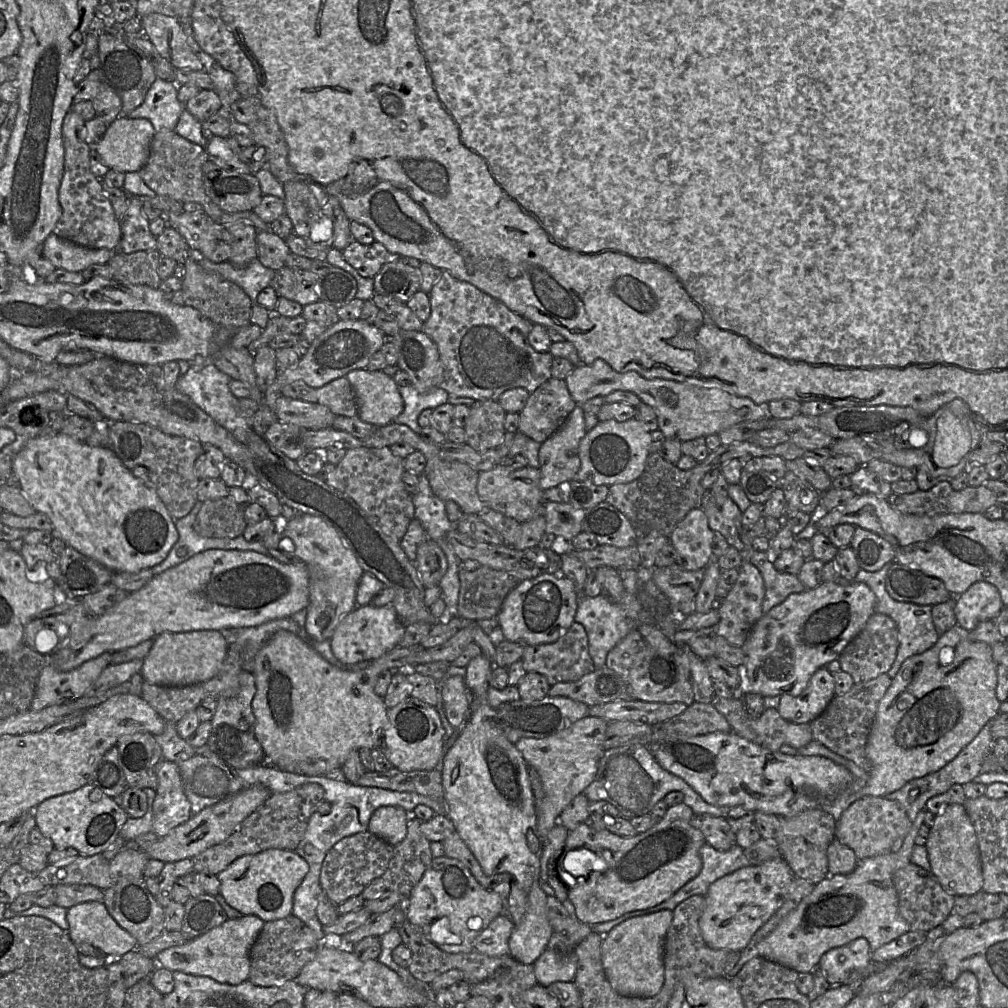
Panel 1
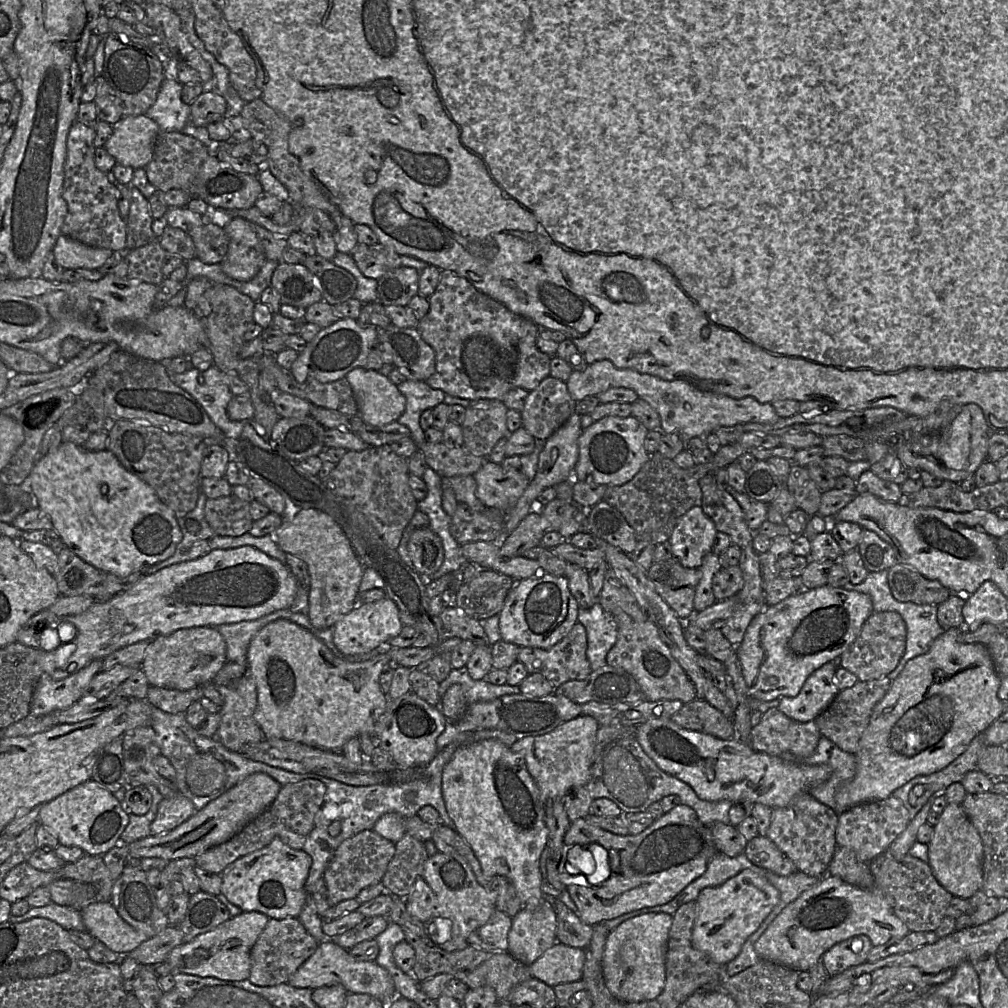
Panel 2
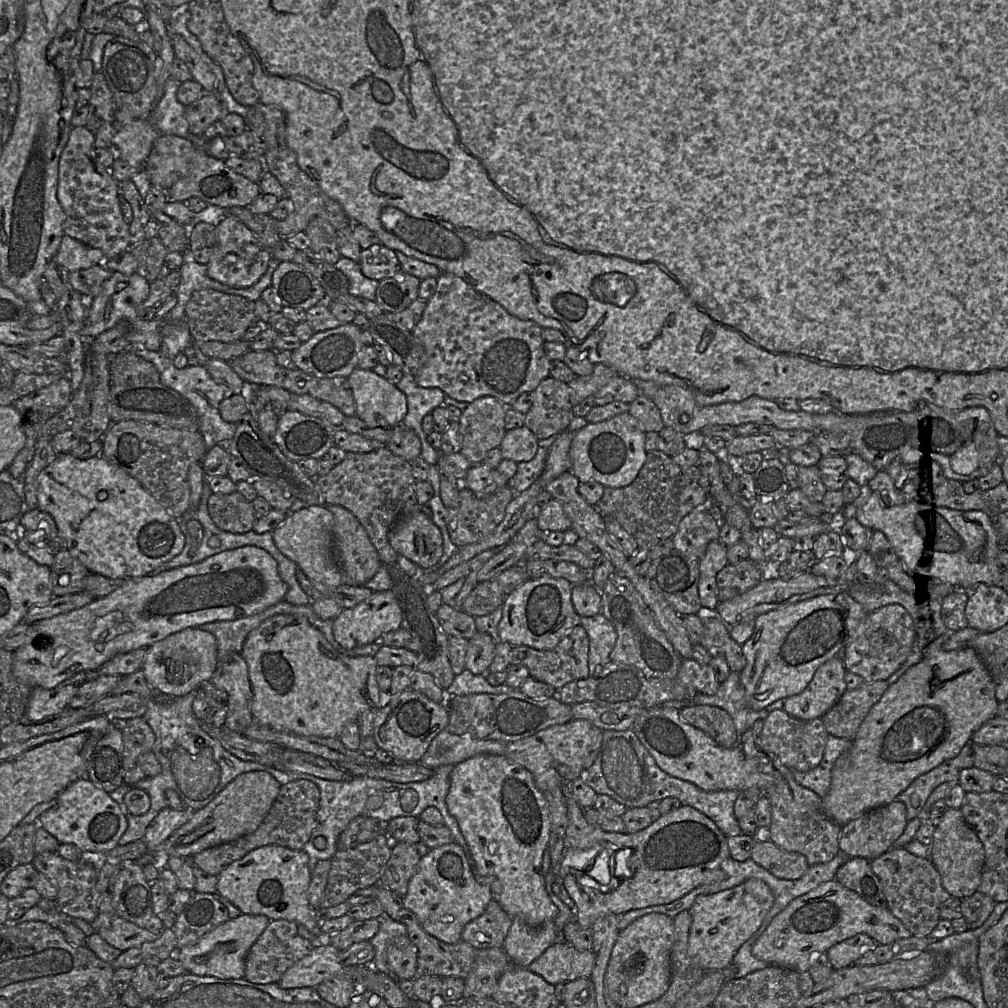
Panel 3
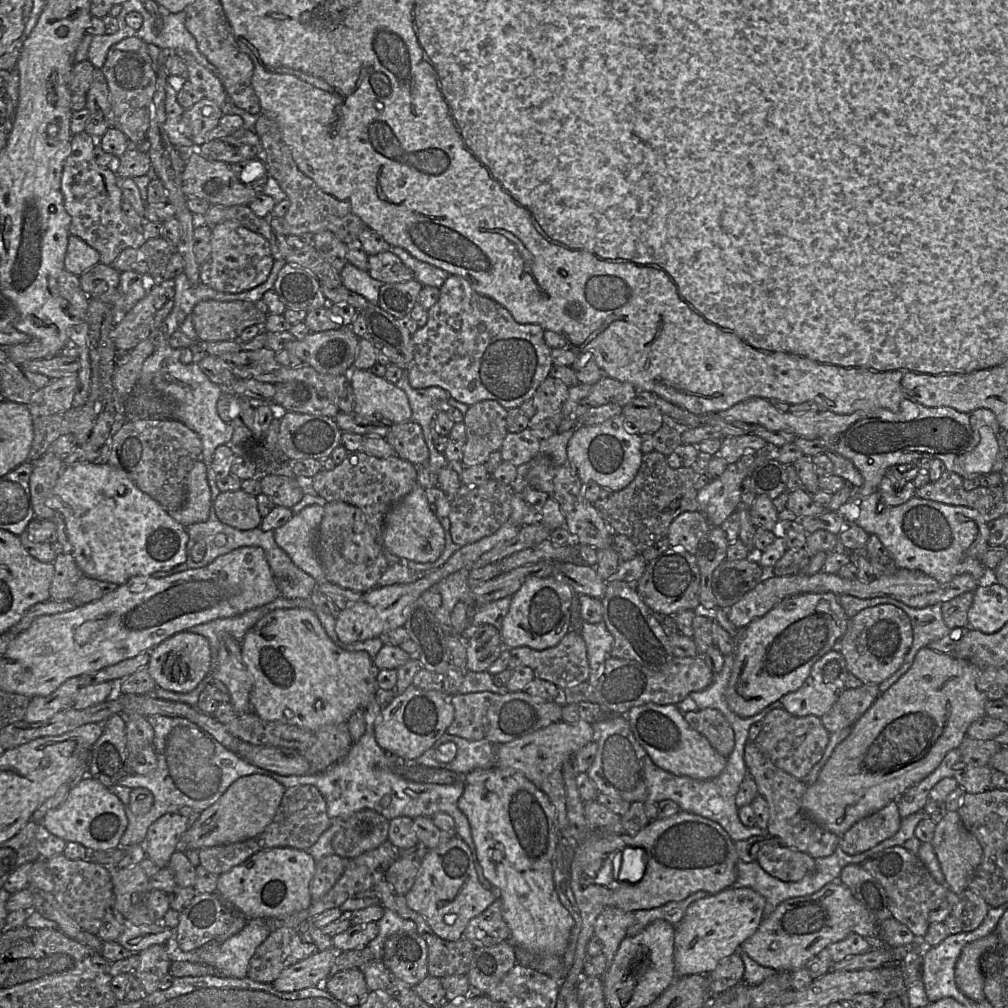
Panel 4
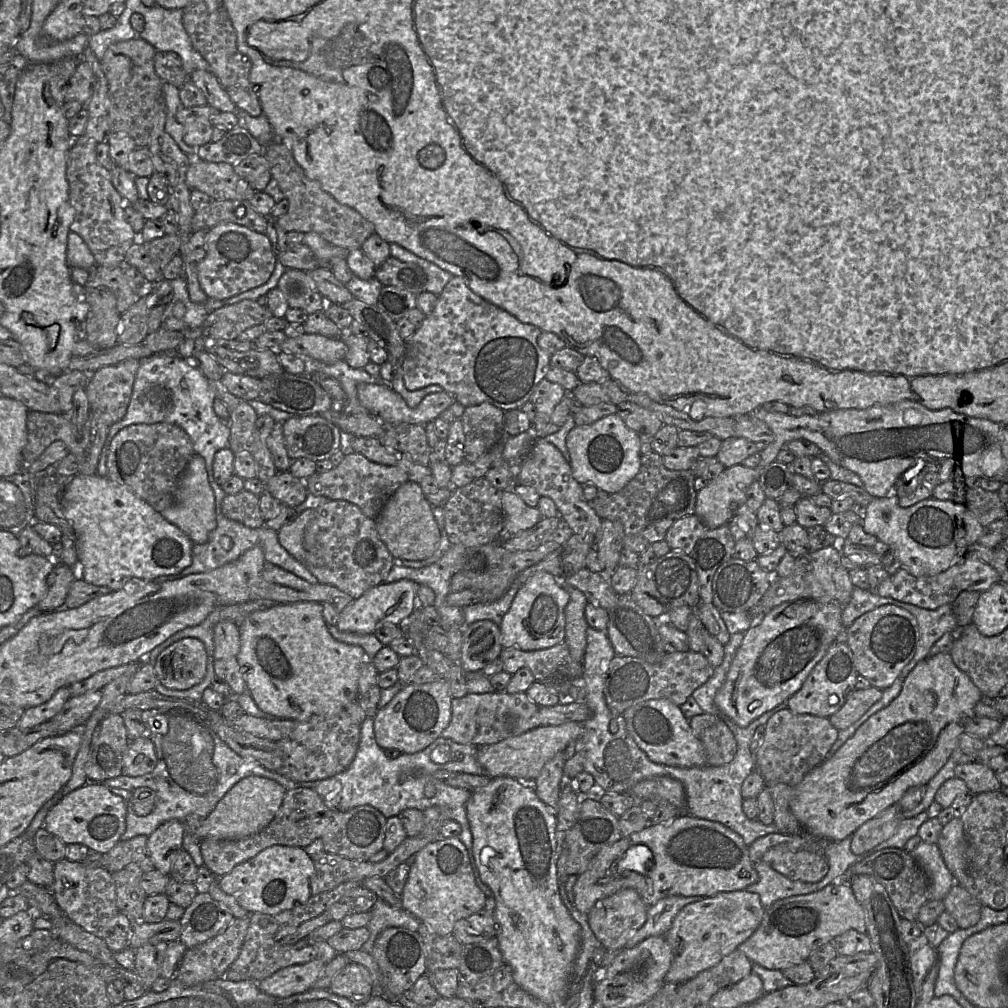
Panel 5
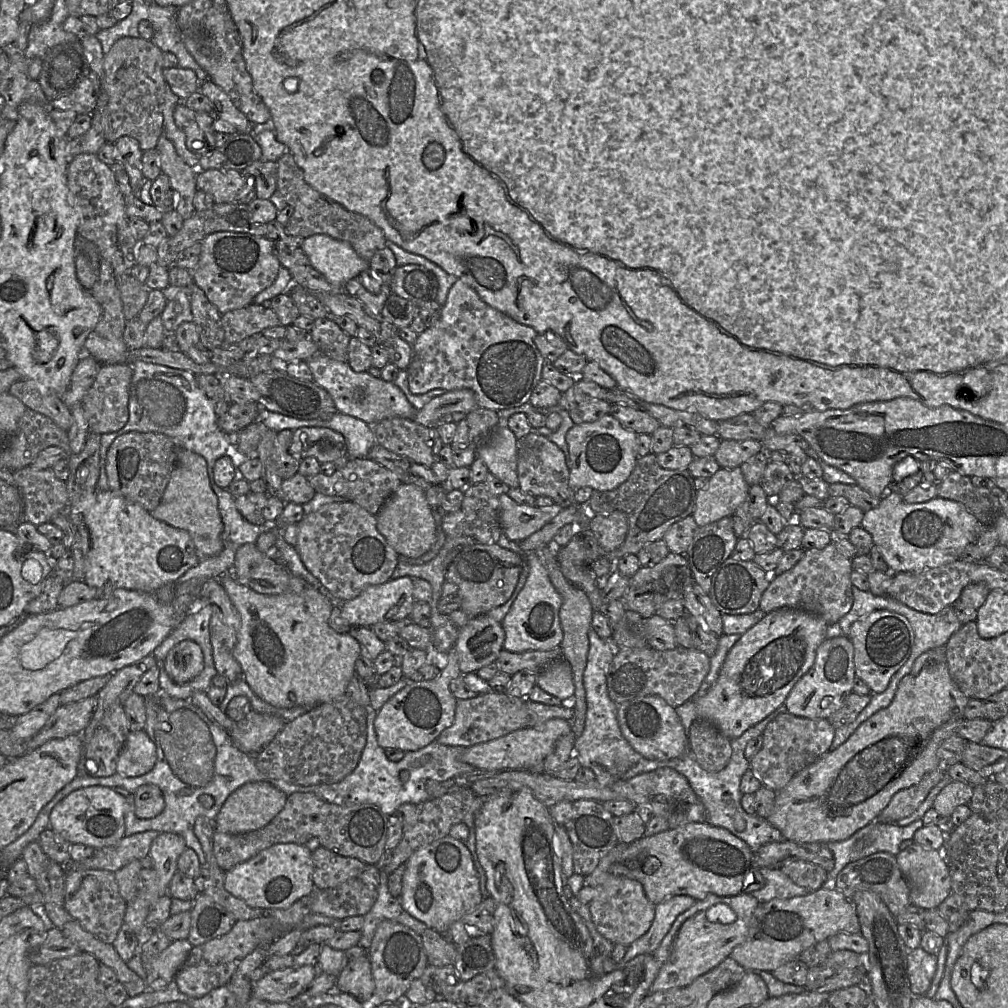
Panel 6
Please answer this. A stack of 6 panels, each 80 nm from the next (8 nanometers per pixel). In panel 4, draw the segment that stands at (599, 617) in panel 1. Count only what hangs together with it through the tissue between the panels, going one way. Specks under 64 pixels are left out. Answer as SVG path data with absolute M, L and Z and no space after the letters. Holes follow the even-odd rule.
M584 621L581 626L581 635L586 643L589 663L587 682L592 687L596 687L604 673L606 661L612 657L614 638L604 621L599 623Z

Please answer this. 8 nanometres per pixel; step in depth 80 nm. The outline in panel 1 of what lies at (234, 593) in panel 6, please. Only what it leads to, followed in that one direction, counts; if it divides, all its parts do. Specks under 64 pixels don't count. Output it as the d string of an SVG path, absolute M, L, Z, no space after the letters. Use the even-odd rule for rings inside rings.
M286 630L276 632L255 655L253 670L256 685L252 701L255 735L262 746L264 761L294 773L294 768L301 762L325 760L338 762L342 766L351 751L378 748L388 721L384 699L374 691L378 675L384 670L408 669L415 665L415 657L415 648L396 646L364 670L345 671L333 666L297 635Z

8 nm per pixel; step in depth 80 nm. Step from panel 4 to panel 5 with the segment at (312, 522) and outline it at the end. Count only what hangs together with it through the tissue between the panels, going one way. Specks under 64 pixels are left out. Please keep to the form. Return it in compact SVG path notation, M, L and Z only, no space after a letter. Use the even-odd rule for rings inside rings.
M307 509L299 514L292 522L282 526L277 531L281 546L303 564L305 558L305 550L303 547L304 531L307 524L315 515L315 509Z

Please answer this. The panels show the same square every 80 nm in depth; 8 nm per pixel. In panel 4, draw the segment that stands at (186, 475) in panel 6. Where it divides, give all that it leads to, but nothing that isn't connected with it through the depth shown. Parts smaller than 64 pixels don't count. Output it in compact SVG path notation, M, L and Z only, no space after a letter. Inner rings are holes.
M198 460L187 477L187 499L178 510L168 512L185 528L196 523L206 522L211 507L211 490L207 479L207 467Z

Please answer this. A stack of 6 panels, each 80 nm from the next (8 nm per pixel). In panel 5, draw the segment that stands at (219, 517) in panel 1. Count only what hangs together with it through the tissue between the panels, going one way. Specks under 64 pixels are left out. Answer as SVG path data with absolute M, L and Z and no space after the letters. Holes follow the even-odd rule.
M243 489L236 494L226 494L221 504L221 511L228 519L240 522L249 528L259 528L265 523L259 501L259 496Z

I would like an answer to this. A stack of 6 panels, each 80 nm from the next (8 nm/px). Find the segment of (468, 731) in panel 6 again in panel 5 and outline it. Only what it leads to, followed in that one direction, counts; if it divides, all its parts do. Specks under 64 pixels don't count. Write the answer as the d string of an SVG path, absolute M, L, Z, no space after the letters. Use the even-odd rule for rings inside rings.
M496 690L492 693L468 693L462 698L452 699L451 721L442 731L441 737L478 747L495 744L540 727L539 708L525 692L508 693Z

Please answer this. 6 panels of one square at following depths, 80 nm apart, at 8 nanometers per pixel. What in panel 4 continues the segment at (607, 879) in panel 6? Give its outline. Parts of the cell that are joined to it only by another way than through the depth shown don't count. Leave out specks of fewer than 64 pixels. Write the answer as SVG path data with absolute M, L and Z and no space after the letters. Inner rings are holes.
M607 907L598 915L594 926L594 936L601 942L602 954L606 957L608 966L633 923L634 912L615 907Z

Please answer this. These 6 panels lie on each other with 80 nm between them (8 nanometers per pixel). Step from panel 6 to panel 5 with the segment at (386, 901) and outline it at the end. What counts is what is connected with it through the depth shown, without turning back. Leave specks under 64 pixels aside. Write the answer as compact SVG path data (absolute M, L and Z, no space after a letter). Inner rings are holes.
M377 899L369 910L370 920L367 924L370 936L363 944L362 950L371 954L378 935L388 927L401 927L418 932L420 921L403 908L395 908L382 899Z

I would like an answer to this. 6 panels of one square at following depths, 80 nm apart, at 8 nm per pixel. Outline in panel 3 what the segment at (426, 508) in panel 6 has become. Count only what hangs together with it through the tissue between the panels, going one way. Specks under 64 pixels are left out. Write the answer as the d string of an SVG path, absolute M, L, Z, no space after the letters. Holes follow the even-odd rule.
M421 510L400 516L389 531L392 548L421 568L438 563L443 554L443 537L432 518Z

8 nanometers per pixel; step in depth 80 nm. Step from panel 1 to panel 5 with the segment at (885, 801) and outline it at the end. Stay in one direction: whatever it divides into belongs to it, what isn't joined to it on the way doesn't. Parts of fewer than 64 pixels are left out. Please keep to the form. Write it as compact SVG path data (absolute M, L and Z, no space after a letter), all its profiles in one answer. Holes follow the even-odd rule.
M894 804L888 807L853 832L851 851L859 855L886 841L895 833L900 820L899 806Z

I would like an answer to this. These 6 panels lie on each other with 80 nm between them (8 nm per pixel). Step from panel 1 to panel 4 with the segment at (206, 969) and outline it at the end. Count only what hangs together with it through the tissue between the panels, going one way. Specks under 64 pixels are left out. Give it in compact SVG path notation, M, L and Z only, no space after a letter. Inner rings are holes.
M249 919L243 929L222 942L210 942L189 953L180 953L187 961L212 966L219 976L242 979L249 961L270 930L263 919Z

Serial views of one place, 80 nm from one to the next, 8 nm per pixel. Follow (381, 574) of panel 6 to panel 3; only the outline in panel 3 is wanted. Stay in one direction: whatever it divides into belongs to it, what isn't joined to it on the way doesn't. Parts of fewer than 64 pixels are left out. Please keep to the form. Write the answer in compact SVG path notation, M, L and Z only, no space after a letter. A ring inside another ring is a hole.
M325 504L334 517L333 552L344 577L344 584L364 586L383 565L367 531L348 509L340 505Z

